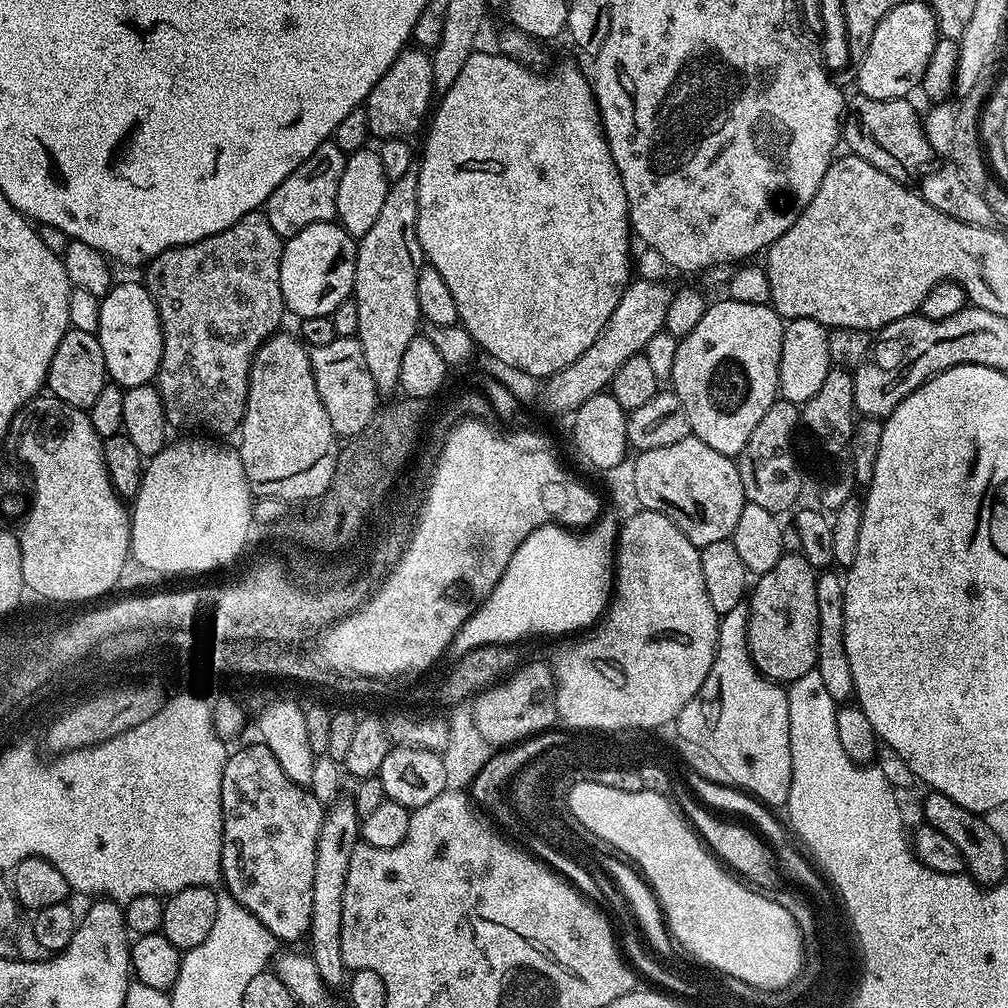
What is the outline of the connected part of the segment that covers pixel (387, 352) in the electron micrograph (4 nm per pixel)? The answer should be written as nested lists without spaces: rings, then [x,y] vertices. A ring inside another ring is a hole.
[[[416,172],[402,174],[402,178],[393,180],[388,185],[386,202],[382,202],[382,211],[374,221],[374,226],[359,237],[356,246],[356,287],[354,299],[358,306],[358,330],[356,336],[362,346],[362,354],[366,358],[366,370],[370,370],[370,378],[374,378],[377,389],[381,393],[395,389],[400,383],[402,353],[410,346],[412,339],[418,335],[419,324],[422,324],[420,307],[418,306],[418,270],[426,261],[424,252],[418,242],[418,178]]]

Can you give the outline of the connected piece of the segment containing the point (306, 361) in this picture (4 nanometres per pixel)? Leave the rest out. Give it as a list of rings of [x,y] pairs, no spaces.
[[[277,331],[254,354],[244,418],[238,425],[242,466],[249,486],[260,498],[296,496],[303,488],[325,490],[334,477],[338,437],[318,398],[309,349],[292,336]]]

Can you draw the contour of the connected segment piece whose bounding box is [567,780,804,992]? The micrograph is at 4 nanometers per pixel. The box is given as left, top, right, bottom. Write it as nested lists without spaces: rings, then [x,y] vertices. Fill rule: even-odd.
[[[582,780],[569,790],[567,799],[570,811],[588,836],[597,836],[602,843],[621,852],[625,861],[633,865],[644,864],[644,872],[652,876],[652,884],[656,884],[656,892],[660,892],[660,900],[664,900],[664,908],[668,908],[665,916],[672,916],[671,927],[676,928],[676,936],[680,936],[685,953],[701,960],[701,965],[732,975],[762,991],[777,992],[795,982],[804,964],[804,944],[789,909],[763,891],[737,880],[708,851],[687,819],[676,813],[668,796],[645,791],[626,793],[613,786]]]

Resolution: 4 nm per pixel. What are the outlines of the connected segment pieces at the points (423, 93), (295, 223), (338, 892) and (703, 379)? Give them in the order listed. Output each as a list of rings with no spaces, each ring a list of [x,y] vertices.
[[[406,46],[394,58],[390,70],[378,78],[362,107],[366,114],[368,131],[379,138],[412,138],[425,127],[434,104],[434,70],[432,57],[425,49]]]
[[[335,142],[318,146],[318,150],[314,150],[314,154],[310,154],[310,158],[306,158],[302,166],[298,166],[298,170],[290,174],[290,178],[282,181],[274,194],[270,194],[266,215],[270,226],[274,226],[281,238],[298,234],[306,226],[327,224],[336,220],[338,182],[342,182],[345,159],[346,153]]]
[[[344,798],[327,805],[314,858],[314,910],[310,910],[306,944],[312,947],[312,961],[318,966],[318,974],[322,974],[324,987],[329,990],[343,989],[346,984],[346,969],[342,962],[342,898],[346,894],[350,854],[354,854],[360,840],[361,823],[362,817],[357,814],[351,799]]]
[[[721,298],[717,304],[715,302],[709,303],[708,309],[702,314],[702,322],[698,322],[698,326],[694,326],[694,330],[690,330],[690,334],[683,336],[677,343],[674,366],[670,377],[671,391],[675,392],[678,398],[682,398],[682,406],[686,406],[686,418],[690,418],[692,435],[697,436],[702,442],[706,442],[706,446],[712,447],[713,450],[718,450],[718,454],[726,454],[733,458],[739,457],[740,451],[746,446],[746,442],[750,442],[750,434],[754,434],[754,426],[758,426],[758,422],[762,422],[762,414],[766,414],[766,410],[770,410],[772,403],[777,400],[780,386],[778,362],[782,354],[784,326],[785,321],[768,304],[734,302],[727,298]]]

